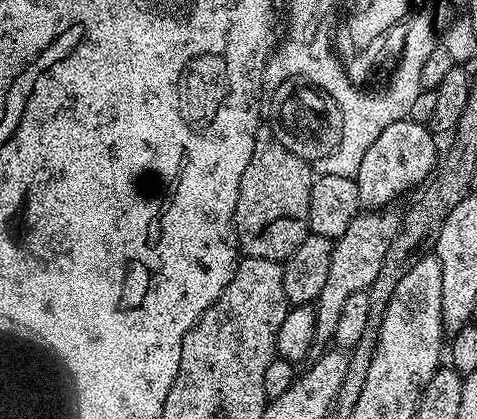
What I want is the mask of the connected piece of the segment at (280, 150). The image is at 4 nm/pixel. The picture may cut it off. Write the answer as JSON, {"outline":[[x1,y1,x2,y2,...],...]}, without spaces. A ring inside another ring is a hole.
{"outline":[[265,127,258,128,255,135,255,151,251,163,247,163,247,171,243,171,243,179,239,183,239,199,235,207,235,215,233,216,233,228,237,234,237,243,240,252,246,257,258,257,259,259,271,259,272,261,285,262,289,256,295,251,295,247,299,247,299,243,303,243,303,239,308,237,309,232,309,208,311,207,311,187,313,186,314,175,309,168,309,163,299,155,293,154,288,147,281,141,280,136,276,132]]}

